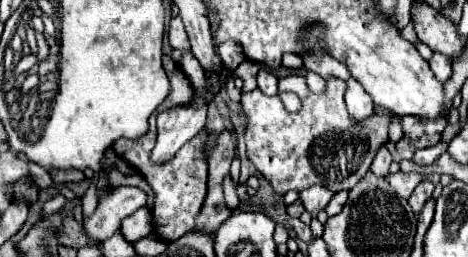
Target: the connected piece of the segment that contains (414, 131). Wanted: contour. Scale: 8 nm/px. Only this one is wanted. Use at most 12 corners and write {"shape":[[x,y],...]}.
{"shape":[[404,115],[406,137],[396,143],[402,159],[436,145],[448,121]]}

